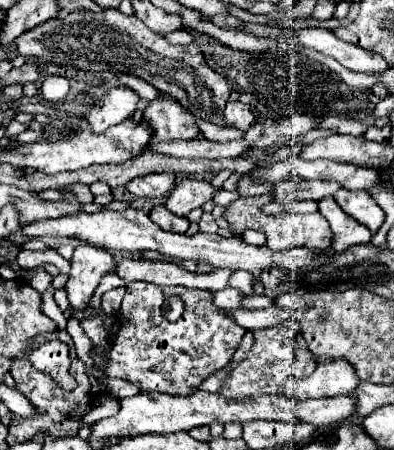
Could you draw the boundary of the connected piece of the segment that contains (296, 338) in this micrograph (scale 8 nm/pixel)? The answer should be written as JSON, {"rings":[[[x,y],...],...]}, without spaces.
{"rings":[[[294,317],[286,319],[284,323],[262,329],[254,333],[256,341],[248,357],[228,375],[224,385],[220,387],[220,395],[226,399],[250,399],[258,395],[274,395],[284,391],[284,383],[288,377],[304,377],[314,371],[314,365],[318,365],[316,357],[308,353],[306,341],[302,337],[302,331]]]}

